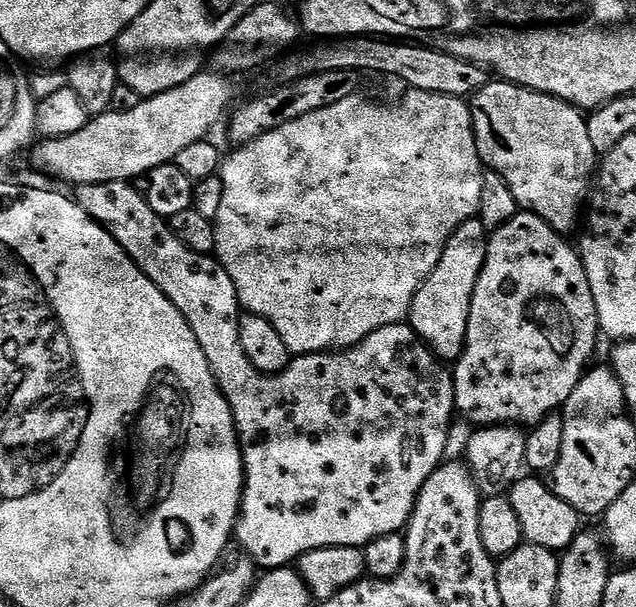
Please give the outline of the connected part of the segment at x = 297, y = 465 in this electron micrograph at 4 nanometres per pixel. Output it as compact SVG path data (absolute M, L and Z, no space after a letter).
M110 181L104 185L80 185L74 190L74 200L89 216L102 225L110 233L111 238L119 244L129 256L139 264L139 270L162 291L168 299L185 315L193 335L197 335L197 343L201 343L201 351L205 351L205 359L209 359L209 367L219 384L220 391L231 405L235 416L235 429L239 433L239 446L243 448L243 503L239 520L236 524L234 536L237 538L238 548L246 553L260 570L270 571L281 569L298 562L299 556L308 553L310 549L333 547L334 545L368 545L375 537L384 537L390 533L406 530L412 513L415 512L415 500L429 475L438 469L444 460L443 452L447 446L447 437L453 428L453 414L455 413L455 383L453 373L444 362L440 361L416 335L410 324L386 325L370 333L360 345L353 345L342 351L328 351L326 353L309 353L299 355L292 360L290 365L284 367L279 373L262 373L241 351L237 322L241 316L239 296L233 287L233 279L220 265L214 256L206 253L195 253L185 243L178 241L173 235L170 224L164 218L158 217L145 203L138 188L126 181Z

